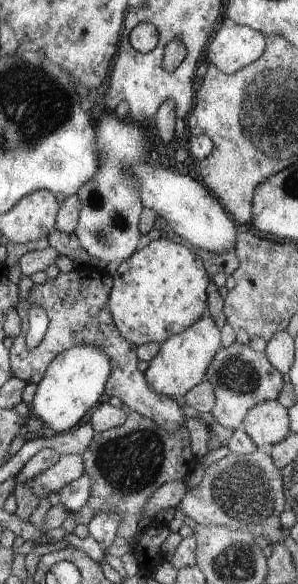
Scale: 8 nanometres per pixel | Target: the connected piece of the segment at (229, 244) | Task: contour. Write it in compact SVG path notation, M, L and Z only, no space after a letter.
M146 161L137 163L133 168L134 177L140 183L140 196L142 197L143 207L150 208L160 215L168 225L173 227L174 233L181 239L188 240L190 245L208 253L228 253L236 249L236 227L230 221L230 217L226 215L224 207L216 201L216 197L212 197L208 193L208 189L202 187L202 182L194 180L188 175L181 175L178 171L170 171L170 169L162 169L162 167L152 167L146 165Z

